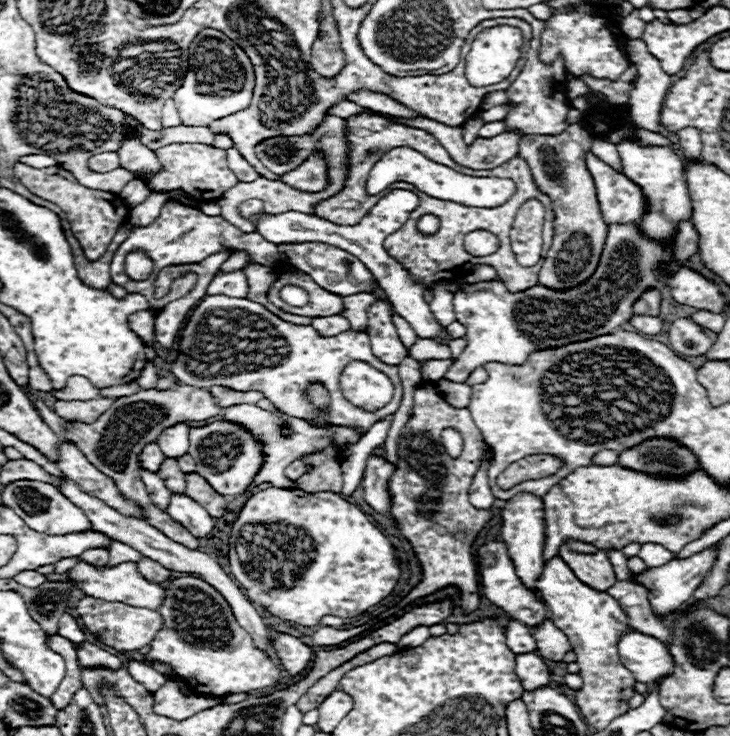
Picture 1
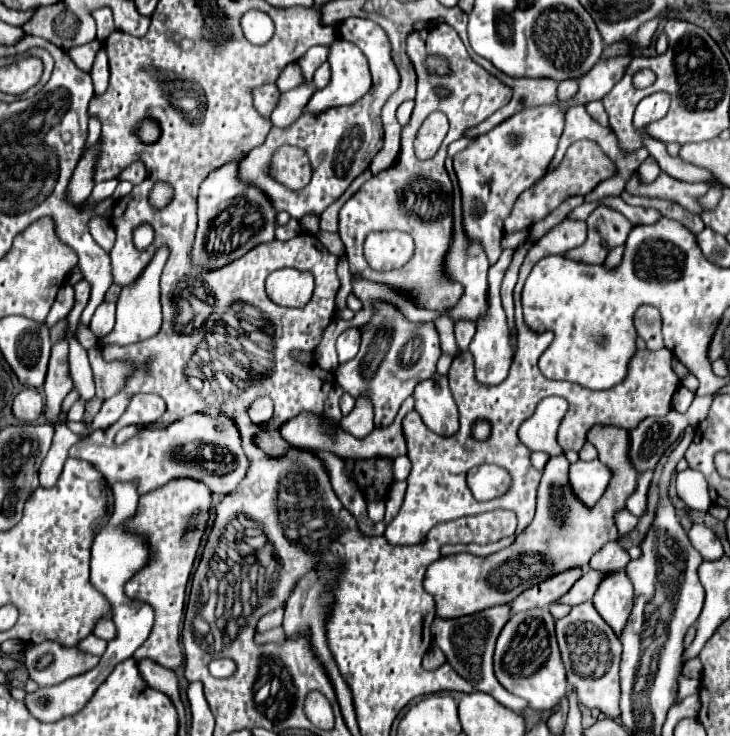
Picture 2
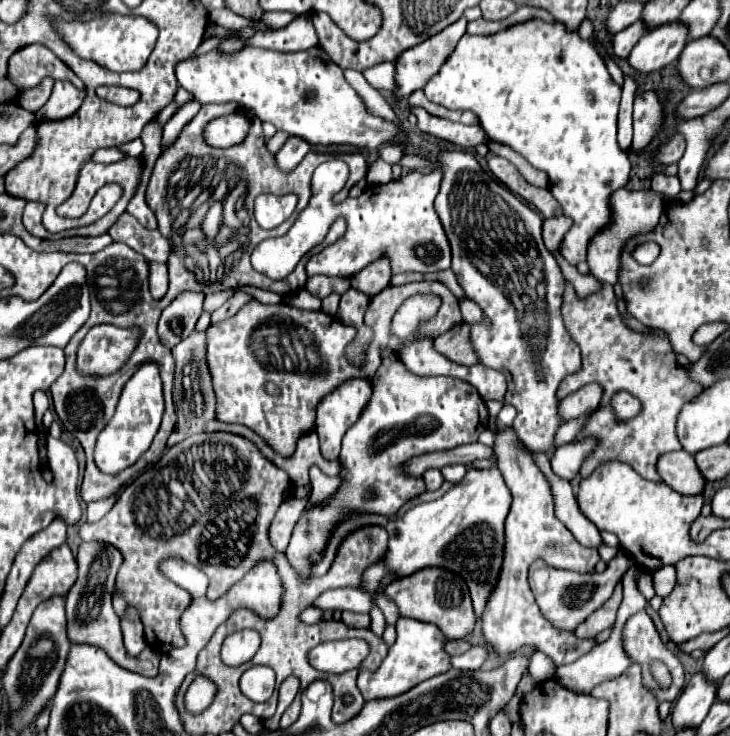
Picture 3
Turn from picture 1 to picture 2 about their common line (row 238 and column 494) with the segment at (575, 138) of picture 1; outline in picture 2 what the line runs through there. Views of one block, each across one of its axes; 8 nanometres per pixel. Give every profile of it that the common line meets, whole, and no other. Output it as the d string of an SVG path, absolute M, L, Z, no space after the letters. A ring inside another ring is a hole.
M594 426L588 432L588 442L596 446L600 462L610 466L612 478L604 496L594 508L582 506L568 486L568 460L564 454L550 456L542 470L542 480L538 486L538 506L532 524L516 536L516 540L486 558L470 554L442 556L436 560L424 578L424 588L434 596L436 610L440 618L460 618L466 614L476 614L484 608L512 602L526 588L550 578L552 574L564 572L568 568L586 568L590 558L612 540L618 540L618 530L614 524L614 512L626 506L626 498L636 488L638 472L630 466L630 436L626 430L616 426Z

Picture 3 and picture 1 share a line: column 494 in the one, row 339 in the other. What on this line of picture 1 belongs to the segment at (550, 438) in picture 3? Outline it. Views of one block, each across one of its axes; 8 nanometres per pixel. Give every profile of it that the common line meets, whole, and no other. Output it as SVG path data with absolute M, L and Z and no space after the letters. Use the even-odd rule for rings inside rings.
M204 296L202 302L192 310L190 318L182 328L182 348L176 348L176 362L172 364L172 374L182 382L194 388L226 386L234 390L256 390L266 394L268 400L274 400L276 408L296 416L300 420L328 420L338 426L354 426L362 432L382 420L388 414L394 414L402 400L402 382L398 376L398 366L384 364L370 352L370 340L366 332L346 330L336 336L322 336L312 326L290 324L262 304L250 302L246 298L228 298L228 296ZM352 360L364 360L384 372L394 382L394 396L388 406L366 412L352 406L338 386L340 372ZM320 382L330 394L328 412L318 412L306 398L306 388Z

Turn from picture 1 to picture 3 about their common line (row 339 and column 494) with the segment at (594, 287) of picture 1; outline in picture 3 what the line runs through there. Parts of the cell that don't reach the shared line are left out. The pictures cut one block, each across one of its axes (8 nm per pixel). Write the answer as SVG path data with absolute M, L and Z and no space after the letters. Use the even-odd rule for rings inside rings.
M496 466L488 470L470 468L466 476L452 484L444 482L436 492L422 492L408 500L396 516L380 516L372 512L352 512L344 520L352 520L354 526L380 524L388 530L388 554L384 562L370 566L364 574L364 588L374 592L384 572L400 572L408 576L426 566L442 566L456 574L464 574L474 602L474 612L482 618L488 598L498 584L504 564L504 522L510 510L512 494L504 484L504 478Z

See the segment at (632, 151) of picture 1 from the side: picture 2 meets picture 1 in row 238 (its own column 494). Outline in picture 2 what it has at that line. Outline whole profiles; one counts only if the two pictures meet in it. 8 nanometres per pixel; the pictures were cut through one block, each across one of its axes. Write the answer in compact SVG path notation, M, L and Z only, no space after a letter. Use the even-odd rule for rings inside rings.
M534 608L528 612L520 612L506 622L496 642L494 672L498 682L508 692L528 702L528 708L542 712L558 706L558 702L568 692L568 682L554 634L554 618L548 608Z

